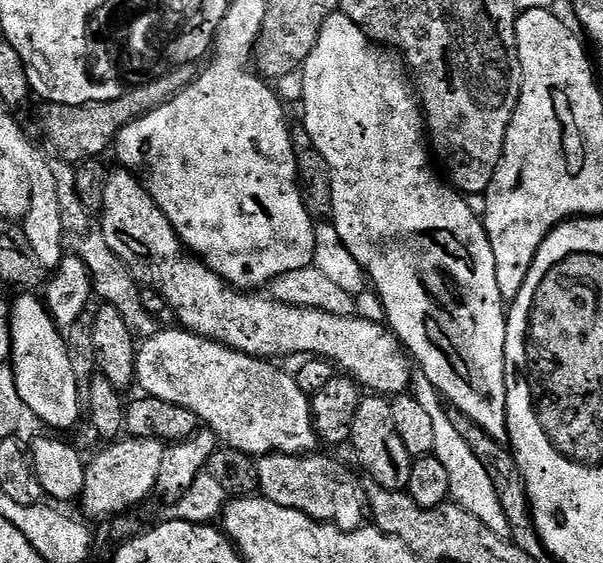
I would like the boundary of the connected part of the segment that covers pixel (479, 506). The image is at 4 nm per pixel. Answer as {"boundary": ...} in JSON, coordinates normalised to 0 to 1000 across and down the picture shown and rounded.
{"boundary":[[[698,661],[687,670],[682,700],[692,707],[692,714],[698,716],[710,737],[716,739],[718,758],[723,762],[723,794],[718,806],[728,821],[736,822],[738,835],[743,838],[746,890],[760,897],[761,902],[768,902],[774,911],[798,922],[798,927],[811,934],[828,954],[846,957],[844,927],[837,918],[837,906],[831,901],[831,888],[824,881],[824,870],[818,865],[809,837],[791,817],[784,799],[779,799],[771,778],[766,778],[756,758],[751,757],[746,734],[740,732],[743,726],[735,716],[731,702],[706,664]]]}

